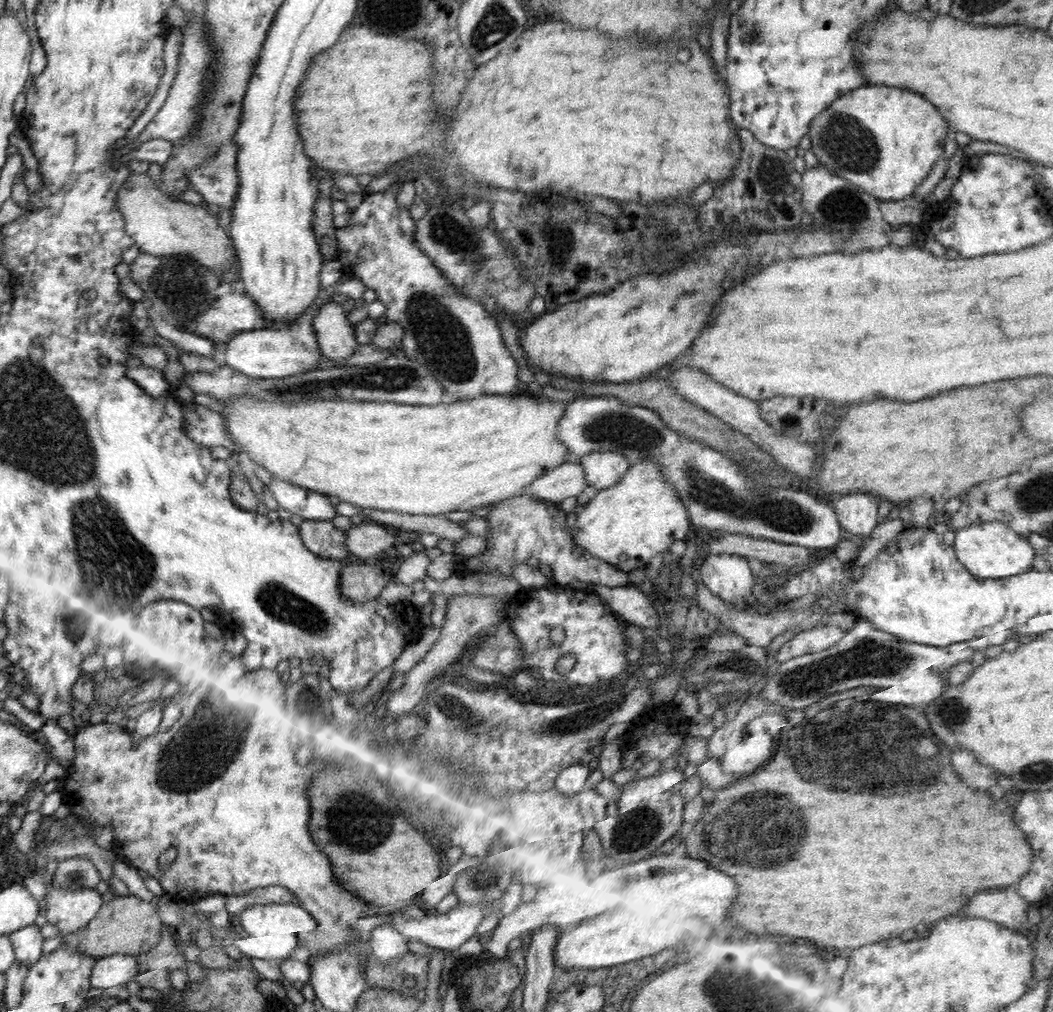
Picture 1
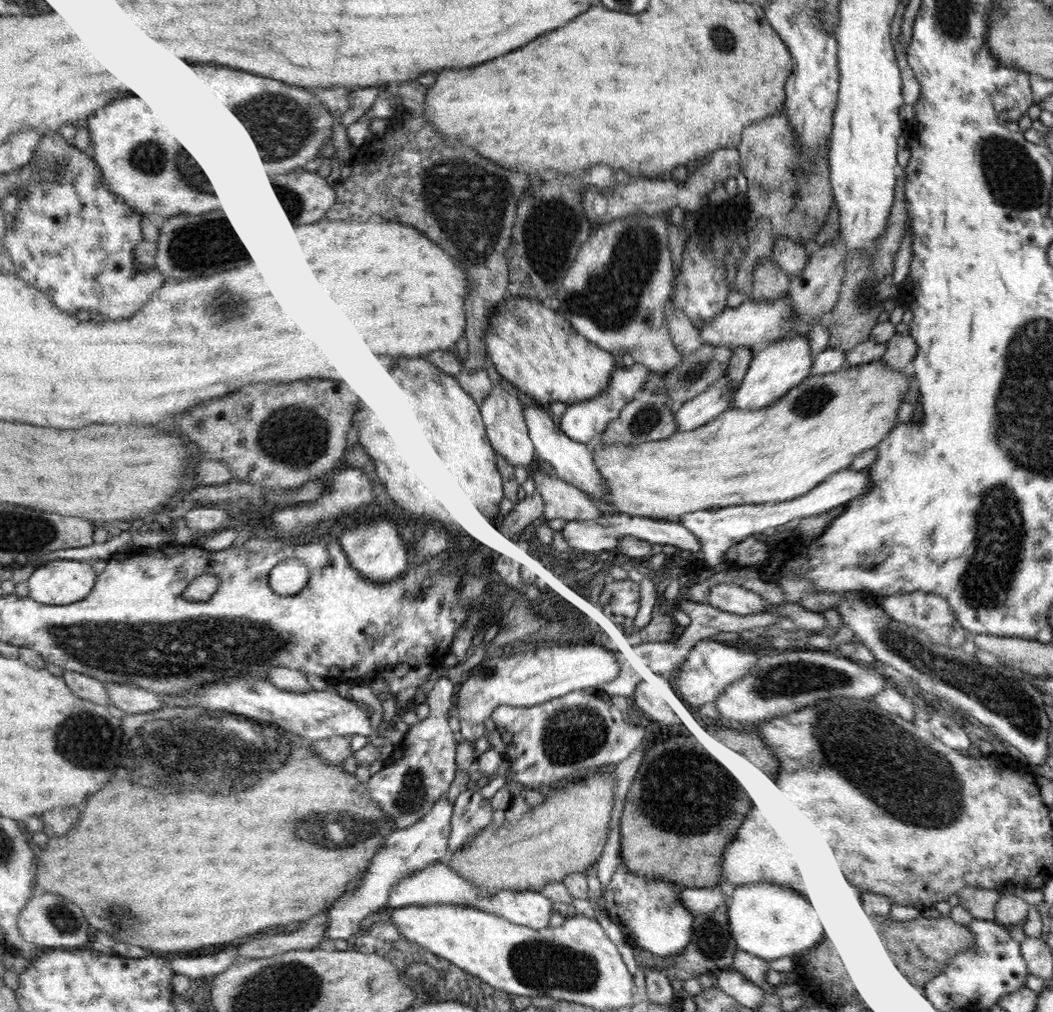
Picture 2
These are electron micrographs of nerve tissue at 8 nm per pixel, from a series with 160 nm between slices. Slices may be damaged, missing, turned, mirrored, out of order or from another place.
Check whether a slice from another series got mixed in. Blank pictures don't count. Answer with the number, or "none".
none

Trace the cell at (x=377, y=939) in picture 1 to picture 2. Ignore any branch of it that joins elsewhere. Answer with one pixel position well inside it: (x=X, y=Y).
(x=579, y=963)

